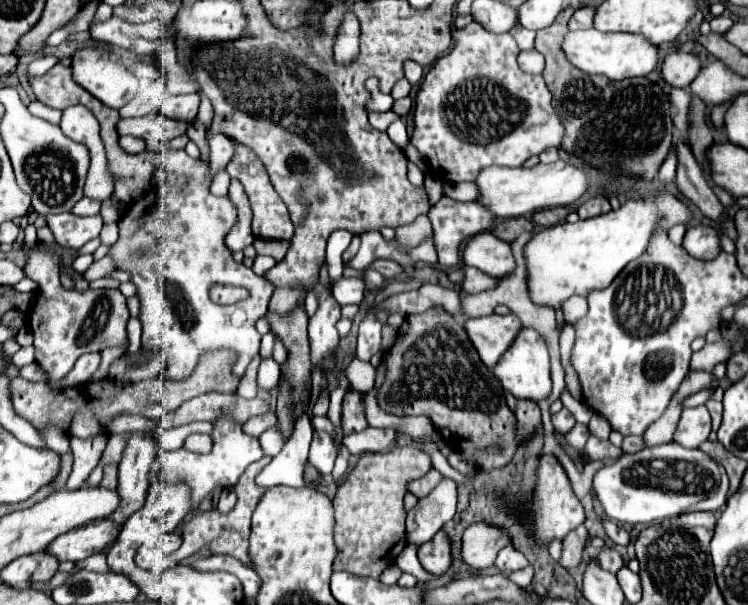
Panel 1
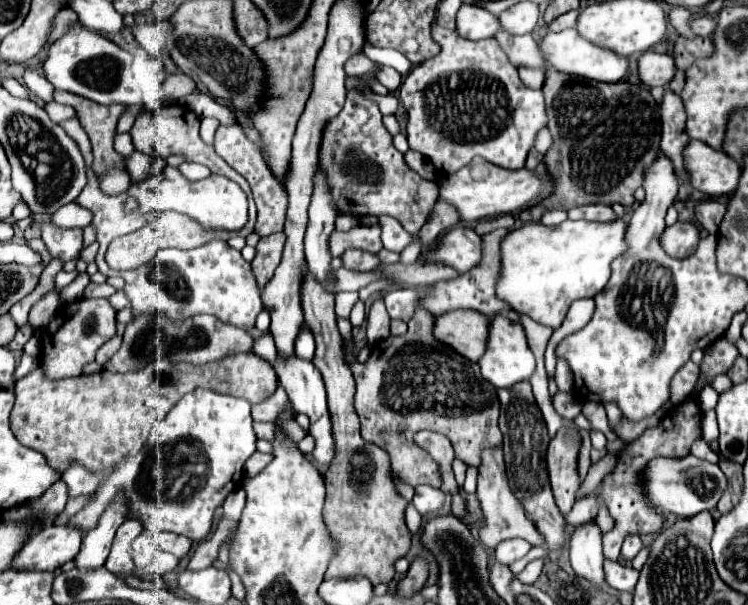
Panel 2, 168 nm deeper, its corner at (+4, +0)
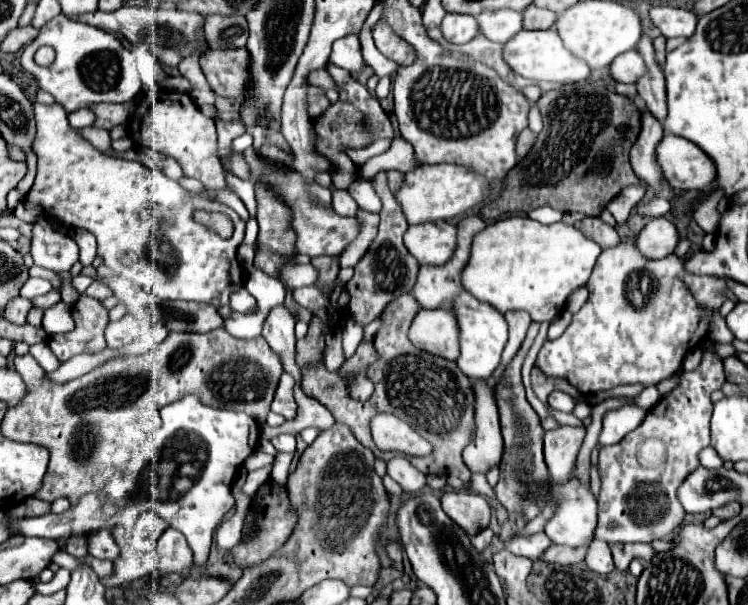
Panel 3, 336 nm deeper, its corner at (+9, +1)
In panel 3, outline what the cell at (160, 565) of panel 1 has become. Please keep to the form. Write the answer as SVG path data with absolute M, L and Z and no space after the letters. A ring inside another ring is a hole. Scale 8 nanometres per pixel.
M144 512L132 532L130 532L130 546L137 552L150 552L156 549L160 534L168 528L168 524L156 512Z

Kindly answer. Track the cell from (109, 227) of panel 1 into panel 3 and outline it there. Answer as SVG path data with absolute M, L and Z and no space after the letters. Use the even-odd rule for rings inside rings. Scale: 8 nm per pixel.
M70 228L68 234L74 238L74 242L80 248L82 266L90 266L94 262L94 258L96 258L96 240L94 240L94 236L90 232L86 232L86 230L80 230L80 228L78 230Z

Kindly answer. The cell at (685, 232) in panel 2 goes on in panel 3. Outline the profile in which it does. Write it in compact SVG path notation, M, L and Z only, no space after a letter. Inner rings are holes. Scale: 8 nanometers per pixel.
M666 218L650 220L638 234L638 248L644 256L650 258L666 258L674 254L680 242L678 228Z

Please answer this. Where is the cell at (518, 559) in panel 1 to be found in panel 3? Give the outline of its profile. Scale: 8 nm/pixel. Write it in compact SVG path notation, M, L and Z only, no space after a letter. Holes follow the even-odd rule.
M544 532L532 534L532 536L516 536L516 538L508 538L504 542L504 548L508 552L512 552L516 556L526 556L530 560L540 556L548 546L550 546L550 540Z

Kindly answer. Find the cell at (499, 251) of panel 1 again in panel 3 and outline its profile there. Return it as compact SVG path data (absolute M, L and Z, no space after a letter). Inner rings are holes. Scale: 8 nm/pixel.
M450 222L410 226L404 236L408 252L424 266L442 266L456 252L456 226Z

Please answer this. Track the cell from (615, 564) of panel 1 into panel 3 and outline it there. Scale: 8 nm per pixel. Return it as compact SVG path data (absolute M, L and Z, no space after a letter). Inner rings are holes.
M706 348L702 362L692 372L682 372L682 384L670 392L670 396L660 398L660 402L648 412L646 420L626 434L618 444L600 448L598 456L598 474L600 474L600 496L598 496L598 528L596 538L608 544L626 544L626 542L652 542L656 538L668 538L684 520L684 510L678 504L676 490L678 484L698 466L698 452L710 444L710 416L712 402L710 394L726 382L722 358Z

